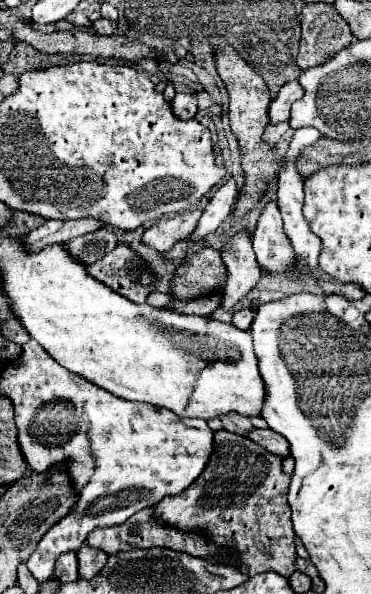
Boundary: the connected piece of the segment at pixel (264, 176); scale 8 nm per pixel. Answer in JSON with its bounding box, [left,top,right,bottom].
[212,36,284,218]

